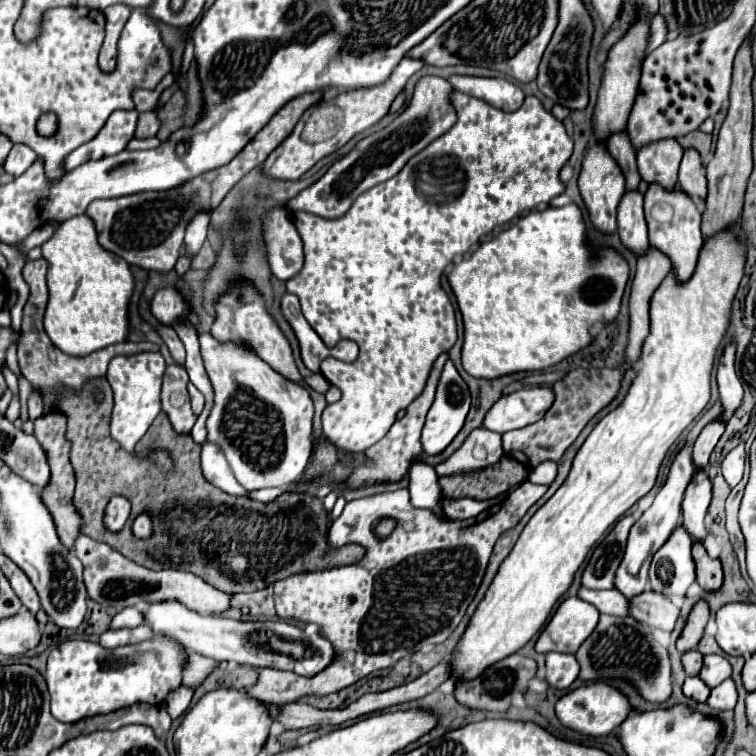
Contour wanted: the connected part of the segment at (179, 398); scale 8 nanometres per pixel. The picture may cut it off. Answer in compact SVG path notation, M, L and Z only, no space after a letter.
M169 365L163 375L161 409L167 413L177 433L191 433L197 417L193 417L187 395L187 373L181 365Z

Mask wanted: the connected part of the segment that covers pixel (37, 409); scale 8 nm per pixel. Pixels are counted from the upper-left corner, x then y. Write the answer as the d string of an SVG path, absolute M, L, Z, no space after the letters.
M33 391L31 397L29 397L29 419L35 421L39 415L43 415L43 401L38 391Z

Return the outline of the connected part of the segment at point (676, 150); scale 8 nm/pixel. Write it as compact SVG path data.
M657 141L653 145L647 145L637 153L639 175L647 185L659 183L663 189L673 191L681 157L683 149L677 141Z

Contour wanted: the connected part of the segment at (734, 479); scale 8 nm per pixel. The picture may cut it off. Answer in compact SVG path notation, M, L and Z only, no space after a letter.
M741 443L735 449L731 449L727 453L727 457L723 459L723 463L721 463L723 477L725 477L725 481L731 487L735 487L741 481L741 477L743 477L743 463L745 463L745 447Z

